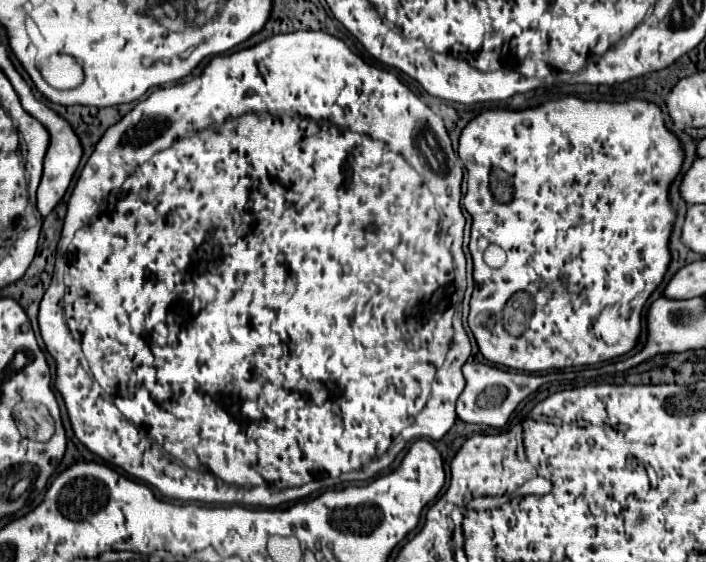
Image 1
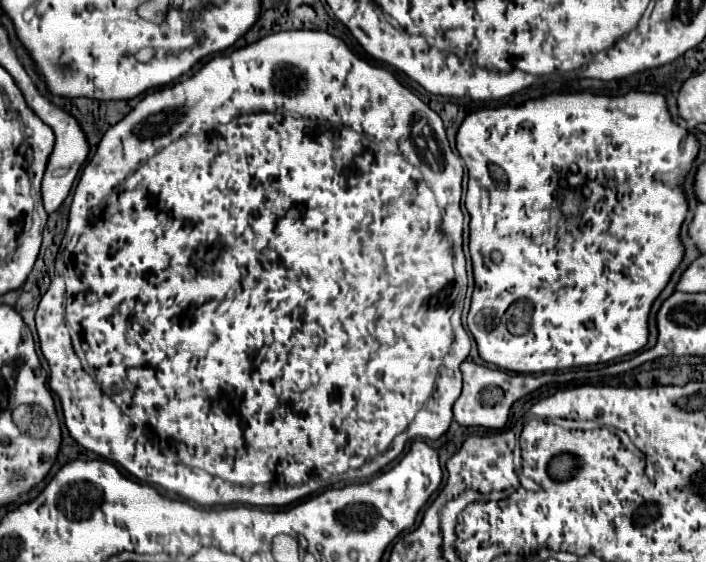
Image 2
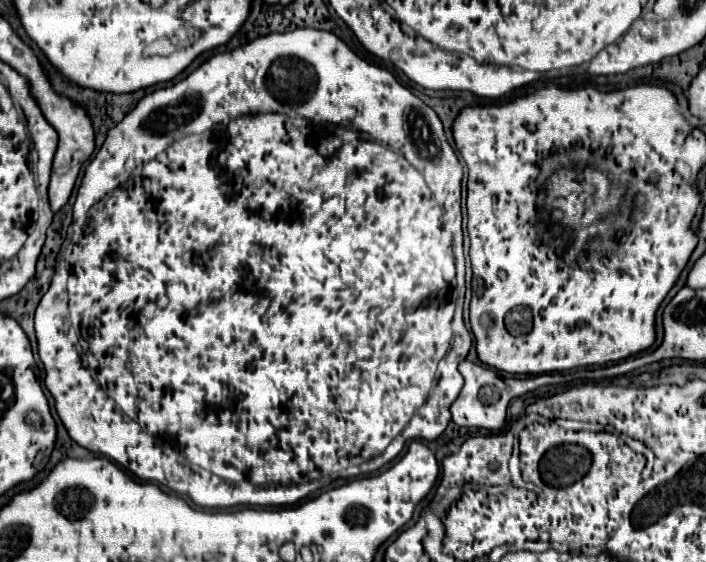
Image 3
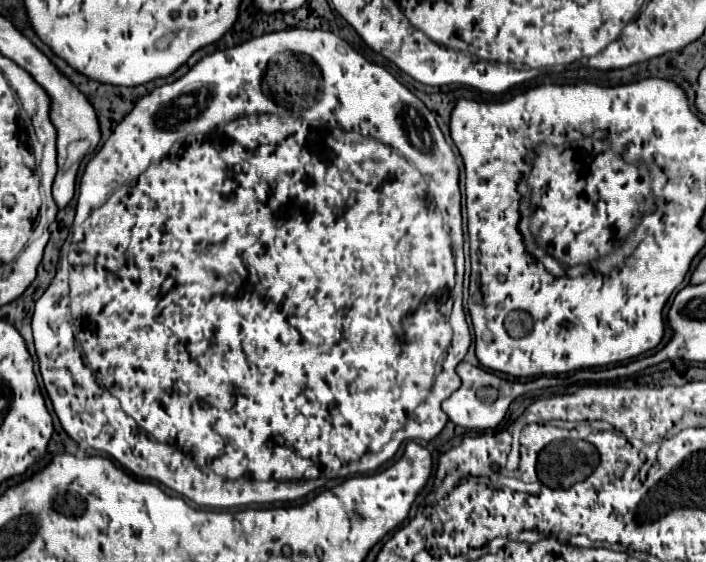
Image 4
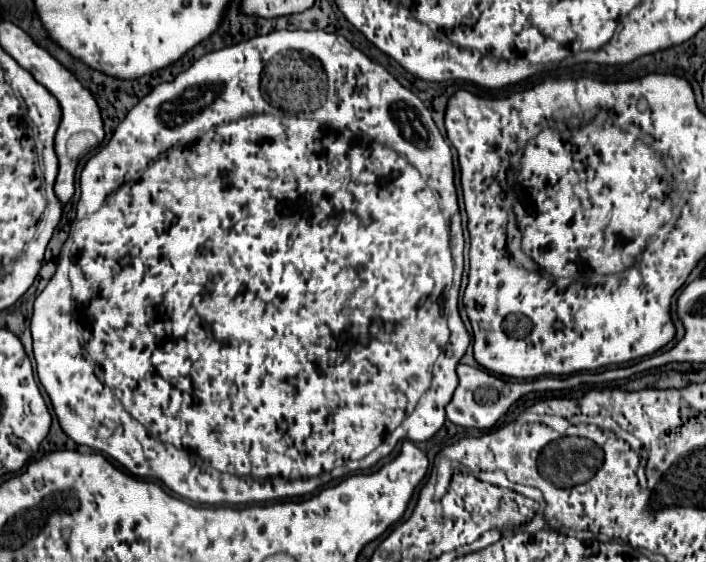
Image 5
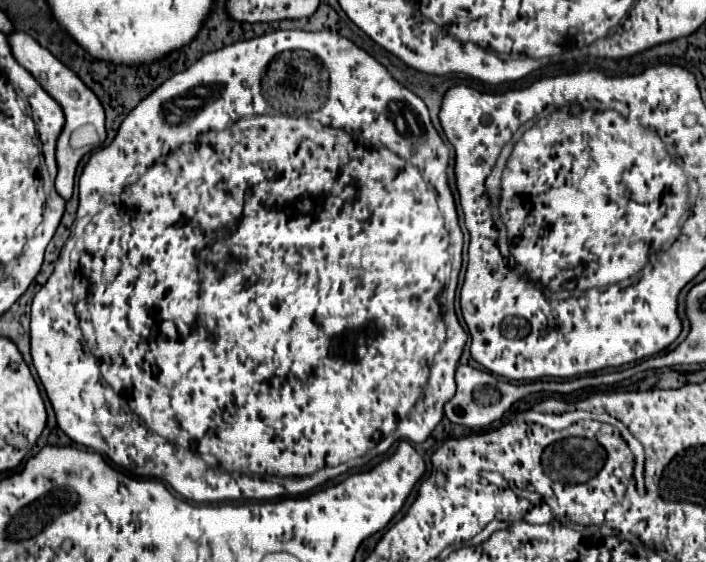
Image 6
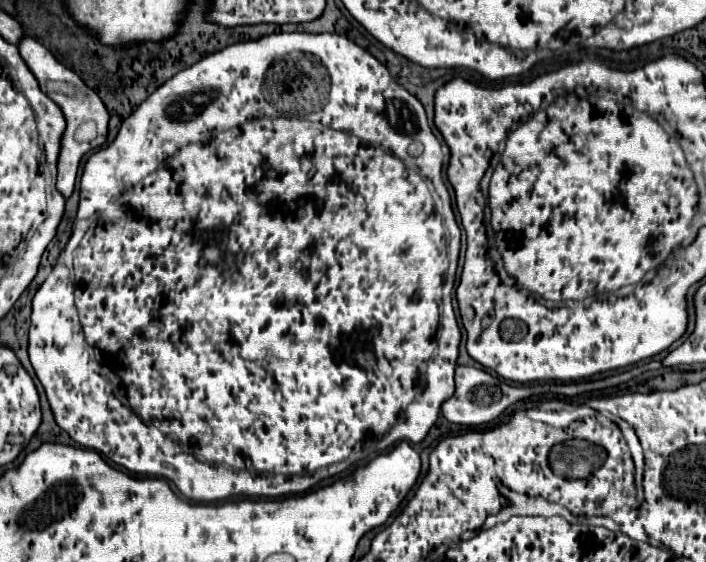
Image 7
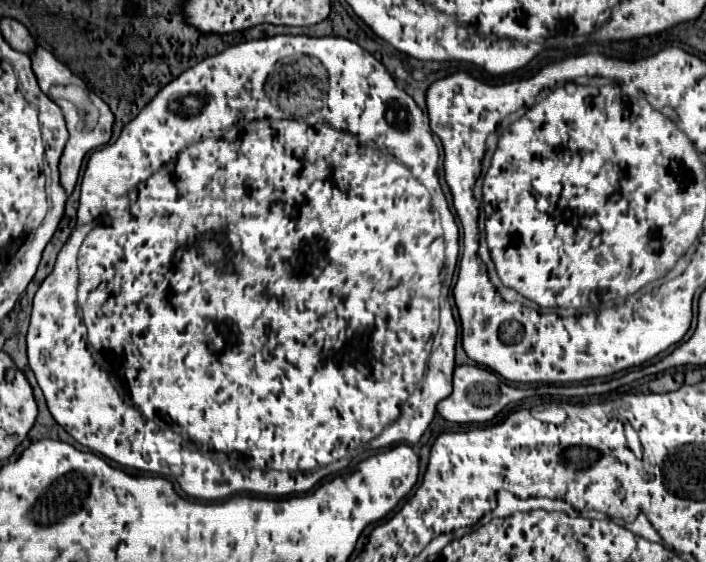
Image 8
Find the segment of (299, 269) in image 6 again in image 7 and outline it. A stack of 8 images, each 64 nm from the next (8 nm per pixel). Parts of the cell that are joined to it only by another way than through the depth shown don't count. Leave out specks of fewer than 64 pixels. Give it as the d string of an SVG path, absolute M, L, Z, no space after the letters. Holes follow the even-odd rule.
M306 32L270 34L270 36L264 36L258 40L232 44L216 54L210 54L208 58L202 58L194 66L182 70L180 74L176 74L176 78L170 78L164 86L160 86L160 90L150 94L148 102L142 102L142 106L138 106L136 114L132 114L132 118L128 118L128 122L124 122L116 140L110 146L96 150L88 158L88 162L84 166L82 180L80 180L80 206L78 206L78 216L72 226L72 236L70 236L66 248L60 252L56 266L52 268L52 272L48 274L48 278L38 288L38 292L32 300L31 324L28 334L29 359L40 384L44 386L46 398L50 402L50 408L52 408L52 414L54 414L58 426L62 430L66 430L74 442L78 442L86 448L98 450L102 456L106 456L114 464L124 466L126 470L136 472L136 474L166 478L166 480L174 482L176 488L186 498L198 500L198 502L200 500L218 502L218 500L226 500L230 496L286 496L286 494L306 492L322 480L322 478L318 478L318 470L322 470L322 468L340 464L354 454L366 456L372 452L382 452L388 446L402 442L396 438L408 438L408 442L420 442L428 434L432 424L438 420L442 402L454 394L454 368L456 368L458 344L460 344L460 328L458 328L456 316L452 312L452 295L455 290L458 254L460 254L460 228L456 224L454 212L450 210L450 196L442 182L442 160L444 160L442 146L428 126L426 112L424 112L420 100L414 98L400 84L396 84L392 80L390 72L386 70L386 66L382 66L370 52L366 52L364 48L360 48L358 44L348 40L345 35L337 33L306 34Z

